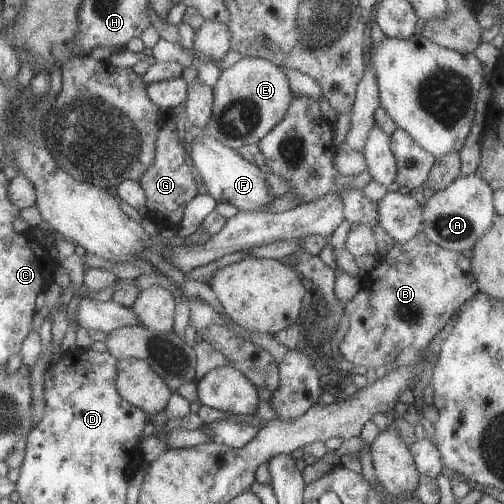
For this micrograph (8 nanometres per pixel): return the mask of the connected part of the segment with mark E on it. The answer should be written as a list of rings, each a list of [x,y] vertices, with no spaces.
[[[239,57],[238,62],[220,72],[212,92],[211,118],[205,133],[235,151],[245,144],[259,144],[281,122],[293,98],[283,69],[258,57]]]

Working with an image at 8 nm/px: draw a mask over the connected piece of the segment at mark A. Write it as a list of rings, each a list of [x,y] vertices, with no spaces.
[[[475,174],[455,178],[443,190],[435,192],[429,200],[425,200],[421,210],[423,218],[420,233],[445,251],[457,253],[471,250],[473,244],[489,230],[489,226],[492,226],[493,218],[496,216],[493,190]]]

